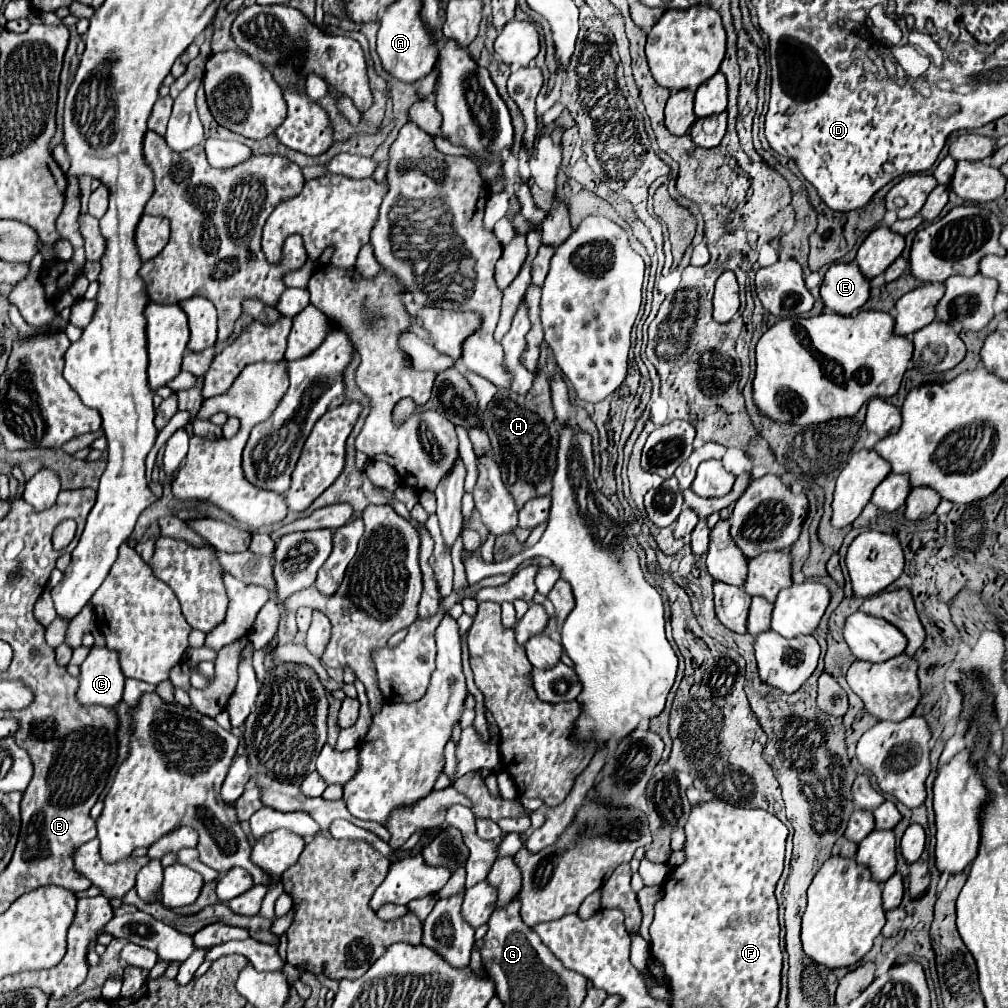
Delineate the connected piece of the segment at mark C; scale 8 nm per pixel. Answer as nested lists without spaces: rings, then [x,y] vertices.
[[[91,647],[89,657],[81,665],[81,687],[77,693],[77,699],[85,705],[101,705],[101,707],[115,707],[121,697],[123,697],[123,687],[125,687],[125,675],[119,665],[119,655],[113,649],[107,647]]]

